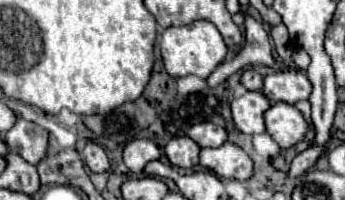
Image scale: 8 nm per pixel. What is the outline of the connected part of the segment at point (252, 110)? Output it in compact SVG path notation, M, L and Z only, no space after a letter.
M257 90L257 92L245 92L243 96L235 98L231 104L233 120L237 128L245 134L261 134L265 132L265 118L263 114L271 108L269 98Z

